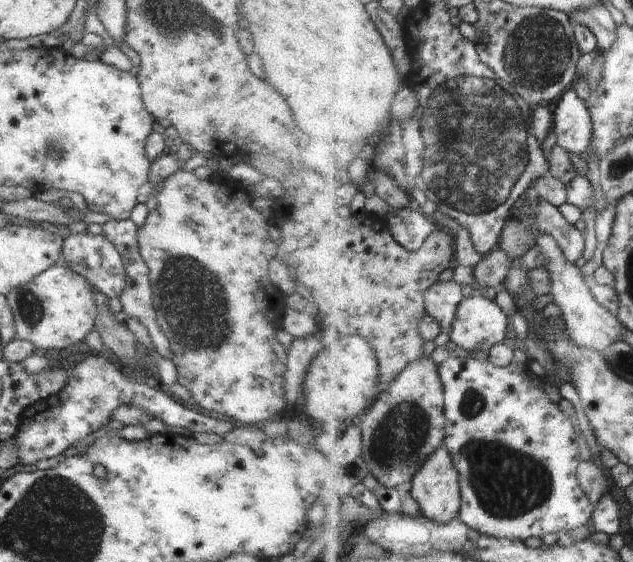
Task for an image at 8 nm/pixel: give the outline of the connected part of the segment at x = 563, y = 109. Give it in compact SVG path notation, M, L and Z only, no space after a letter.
M574 89L554 107L557 144L573 155L583 155L594 138L594 121L588 102Z

